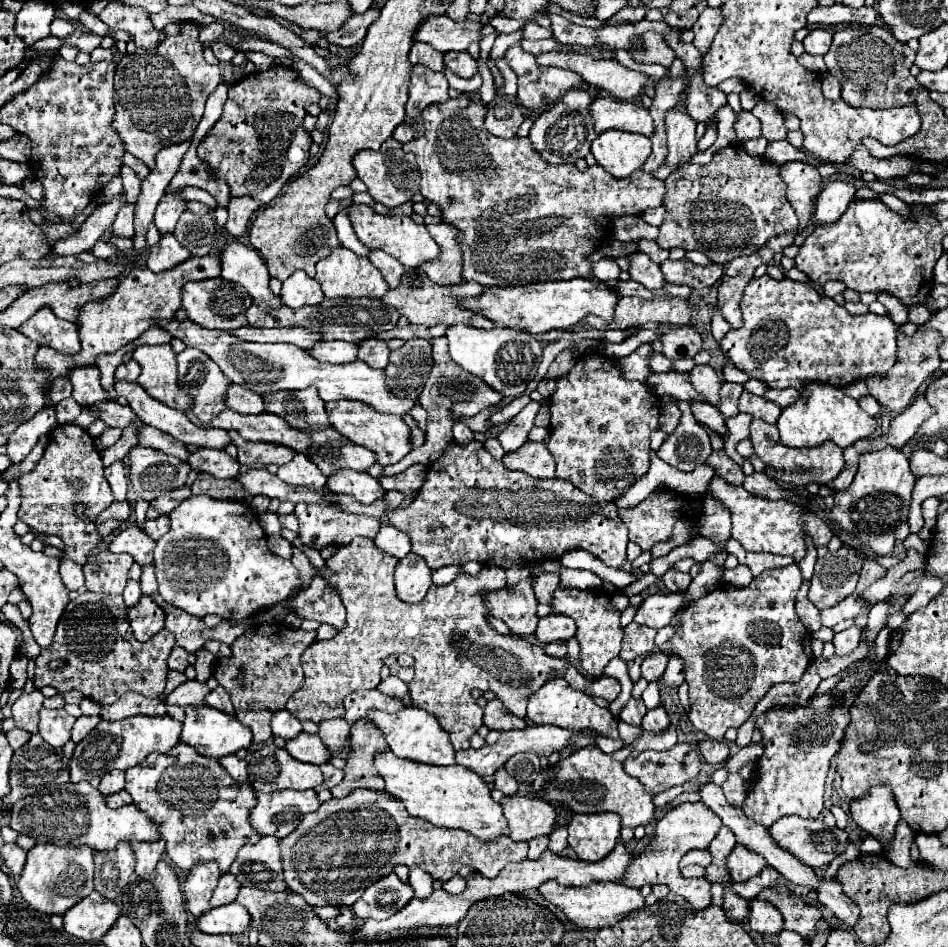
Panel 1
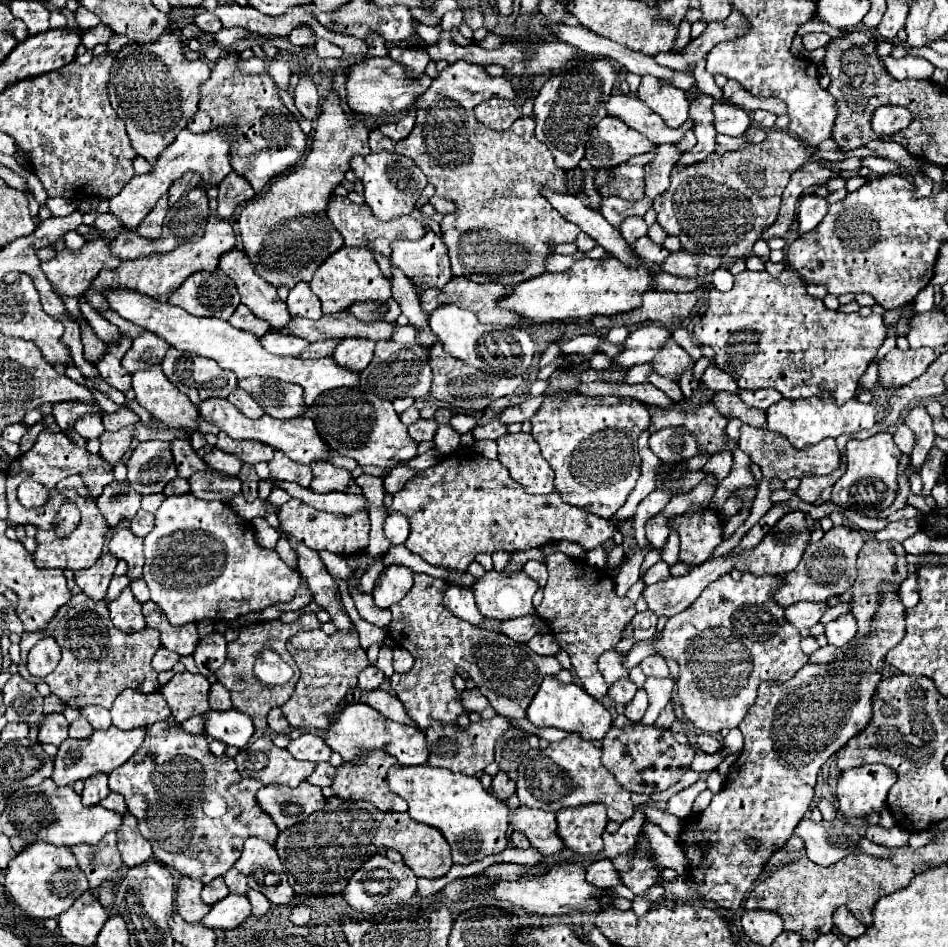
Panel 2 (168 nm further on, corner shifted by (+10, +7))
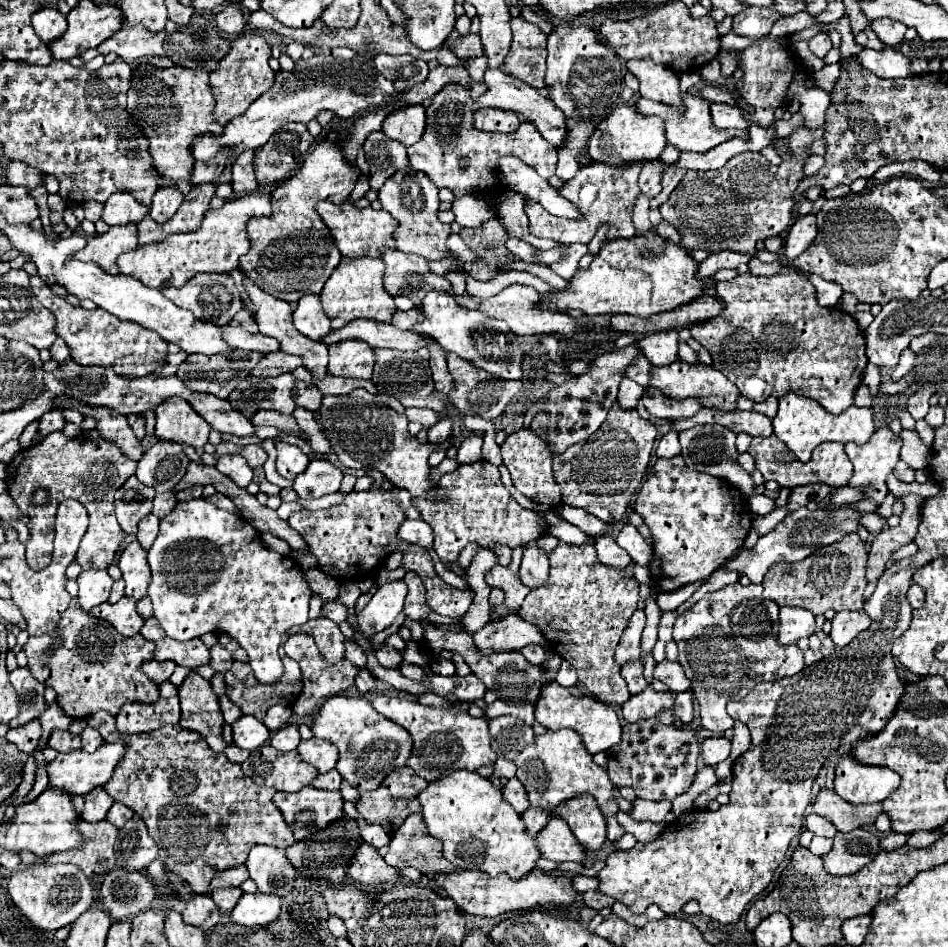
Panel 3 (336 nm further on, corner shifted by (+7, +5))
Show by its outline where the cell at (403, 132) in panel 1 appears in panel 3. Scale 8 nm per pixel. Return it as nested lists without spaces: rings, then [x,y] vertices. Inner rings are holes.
[[[403,106],[401,110],[391,112],[383,120],[381,132],[391,140],[397,140],[405,146],[415,144],[425,130],[425,108],[423,106]]]

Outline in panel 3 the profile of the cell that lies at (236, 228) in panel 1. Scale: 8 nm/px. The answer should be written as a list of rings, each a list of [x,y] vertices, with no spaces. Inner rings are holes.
[[[247,150],[247,154],[241,154],[233,164],[233,194],[251,194],[257,190],[257,180],[253,174],[253,152]]]

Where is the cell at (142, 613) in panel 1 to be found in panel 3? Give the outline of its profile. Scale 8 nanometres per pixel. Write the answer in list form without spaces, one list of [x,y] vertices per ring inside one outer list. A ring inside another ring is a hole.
[[[129,596],[121,598],[117,604],[109,604],[109,602],[99,604],[91,610],[91,614],[113,624],[117,632],[123,636],[135,636],[143,626],[143,618],[135,610],[135,598],[129,598]]]

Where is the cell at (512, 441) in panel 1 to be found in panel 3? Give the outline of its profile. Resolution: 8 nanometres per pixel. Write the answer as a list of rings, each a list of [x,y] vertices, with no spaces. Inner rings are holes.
[[[469,436],[461,442],[459,446],[459,454],[457,454],[457,462],[459,464],[471,464],[475,460],[481,460],[481,446],[483,446],[483,438],[481,436]]]

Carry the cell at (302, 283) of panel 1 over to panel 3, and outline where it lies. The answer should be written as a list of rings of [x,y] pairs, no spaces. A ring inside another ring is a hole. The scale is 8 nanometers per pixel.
[[[303,294],[297,302],[297,308],[293,312],[293,324],[295,328],[305,334],[307,338],[321,340],[331,328],[329,318],[321,310],[321,302],[317,294]]]

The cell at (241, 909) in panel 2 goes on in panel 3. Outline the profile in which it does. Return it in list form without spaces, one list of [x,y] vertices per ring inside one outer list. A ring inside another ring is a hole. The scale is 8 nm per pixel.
[[[243,894],[237,902],[237,906],[229,912],[229,922],[241,924],[241,926],[265,926],[273,922],[279,916],[281,898],[269,896],[269,894]]]

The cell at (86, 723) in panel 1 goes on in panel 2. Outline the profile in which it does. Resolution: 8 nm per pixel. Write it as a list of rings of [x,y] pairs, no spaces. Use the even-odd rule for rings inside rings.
[[[80,716],[76,722],[70,724],[70,736],[72,736],[72,738],[84,740],[84,738],[88,738],[92,732],[94,732],[92,724],[90,724],[86,718],[82,718],[82,716]]]

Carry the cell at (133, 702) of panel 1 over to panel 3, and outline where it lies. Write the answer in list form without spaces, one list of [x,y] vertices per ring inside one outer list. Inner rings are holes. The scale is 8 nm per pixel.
[[[159,698],[153,704],[127,702],[117,714],[117,730],[121,734],[141,734],[157,730],[165,724],[179,724],[179,698]]]

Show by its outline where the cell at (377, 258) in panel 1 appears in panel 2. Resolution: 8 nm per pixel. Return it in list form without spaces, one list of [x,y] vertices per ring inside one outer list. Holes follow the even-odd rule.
[[[392,266],[392,298],[400,304],[402,308],[402,314],[410,320],[410,324],[416,328],[416,338],[418,338],[418,344],[426,350],[432,348],[432,344],[436,344],[436,336],[432,336],[432,330],[428,326],[428,314],[422,312],[420,308],[420,300],[418,300],[418,294],[414,290],[414,286],[410,284],[410,280],[398,270]]]

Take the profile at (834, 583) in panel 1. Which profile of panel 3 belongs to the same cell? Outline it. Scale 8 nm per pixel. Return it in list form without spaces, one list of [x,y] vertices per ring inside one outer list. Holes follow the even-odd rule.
[[[857,532],[845,534],[841,540],[815,554],[807,556],[799,566],[775,566],[771,574],[763,580],[763,596],[779,602],[779,606],[801,606],[813,610],[813,614],[823,614],[827,610],[861,610],[867,566],[867,550]]]

